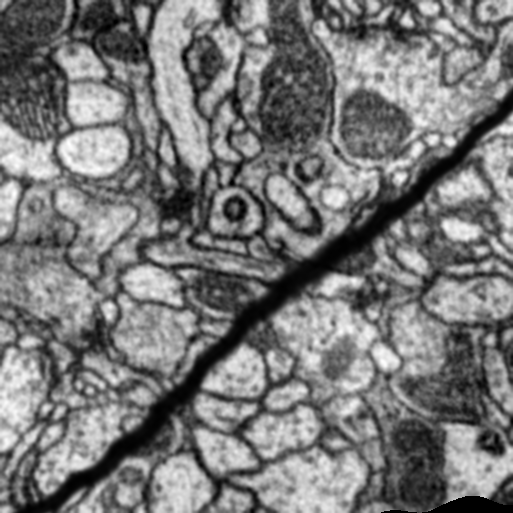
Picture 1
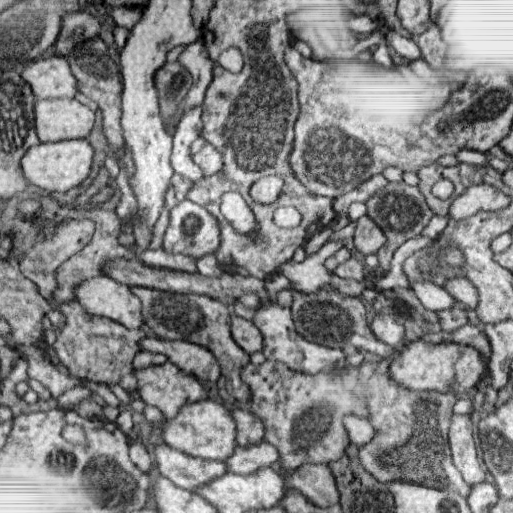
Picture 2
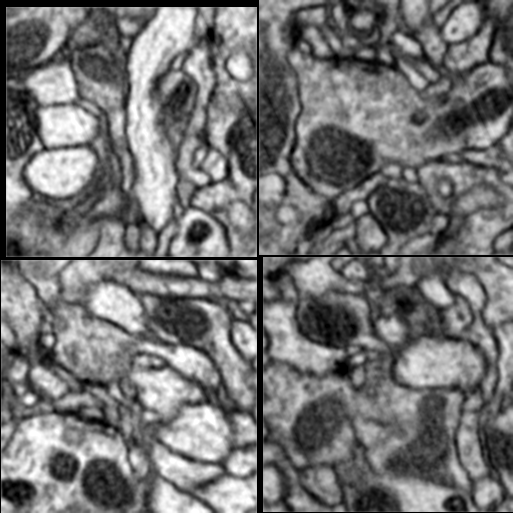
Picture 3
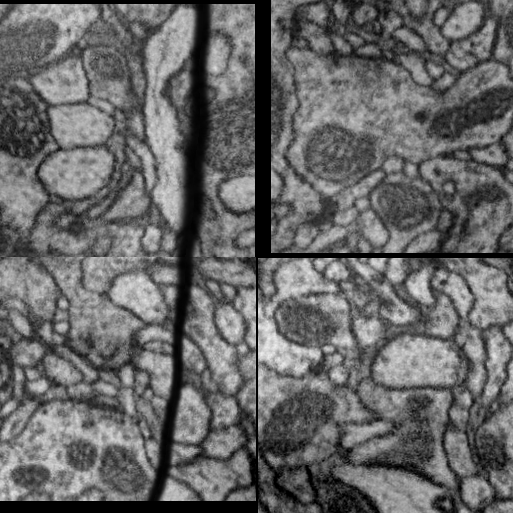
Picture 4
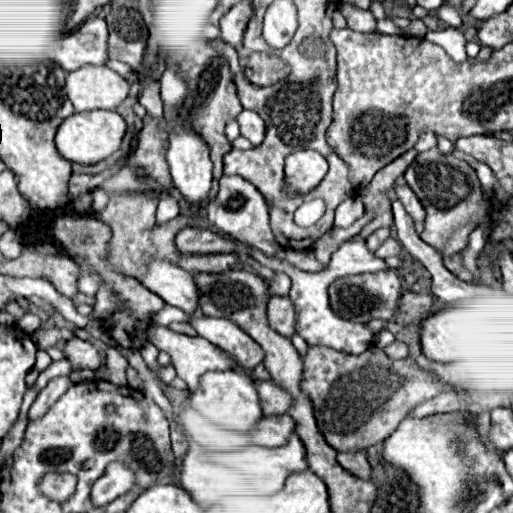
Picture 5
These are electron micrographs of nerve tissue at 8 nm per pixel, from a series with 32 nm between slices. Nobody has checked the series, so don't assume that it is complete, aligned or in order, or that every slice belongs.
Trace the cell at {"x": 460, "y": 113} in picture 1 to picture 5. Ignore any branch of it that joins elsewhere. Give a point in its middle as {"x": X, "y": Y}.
{"x": 389, "y": 87}

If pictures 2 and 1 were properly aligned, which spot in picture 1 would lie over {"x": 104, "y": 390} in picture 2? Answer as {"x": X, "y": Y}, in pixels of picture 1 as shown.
{"x": 161, "y": 378}

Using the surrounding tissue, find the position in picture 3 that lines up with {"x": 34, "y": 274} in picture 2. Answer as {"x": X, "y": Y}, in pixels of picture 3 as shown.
{"x": 34, "y": 277}

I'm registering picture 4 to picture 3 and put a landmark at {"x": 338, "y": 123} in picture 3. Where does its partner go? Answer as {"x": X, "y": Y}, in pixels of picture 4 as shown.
{"x": 339, "y": 119}

